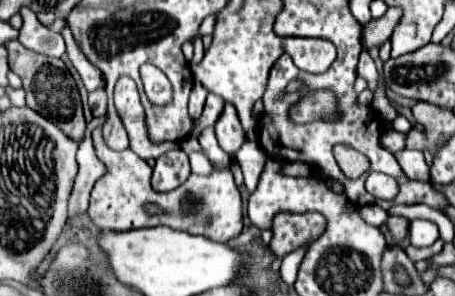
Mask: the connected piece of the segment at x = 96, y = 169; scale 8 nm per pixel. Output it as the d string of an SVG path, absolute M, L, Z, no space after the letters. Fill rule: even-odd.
M107 115L93 118L87 124L84 141L78 147L78 175L76 175L76 183L70 195L70 205L68 205L68 217L74 219L78 213L88 209L88 197L90 191L94 187L94 183L106 173L106 167L102 165L102 161L96 157L94 153L94 145L92 145L91 132L98 126L103 126L107 120Z

